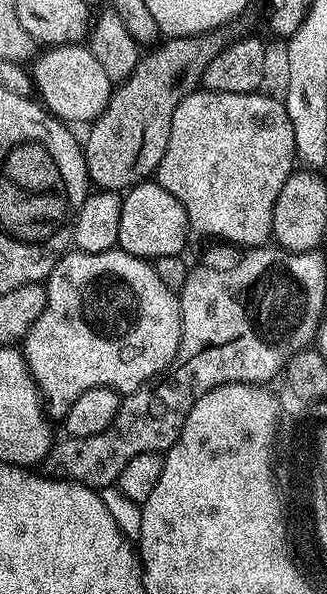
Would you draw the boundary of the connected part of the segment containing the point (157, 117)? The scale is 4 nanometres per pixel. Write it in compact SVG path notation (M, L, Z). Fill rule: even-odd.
M217 29L201 35L165 38L149 50L153 50L149 55L147 52L140 58L131 77L113 90L104 112L87 128L88 140L82 143L88 178L97 188L124 193L155 172L170 141L174 109L201 86L206 65L226 45L224 33Z

